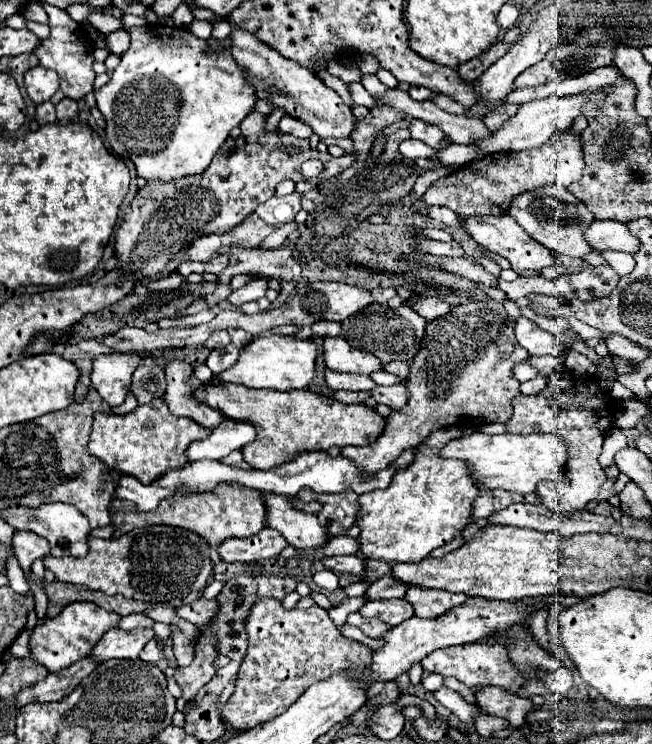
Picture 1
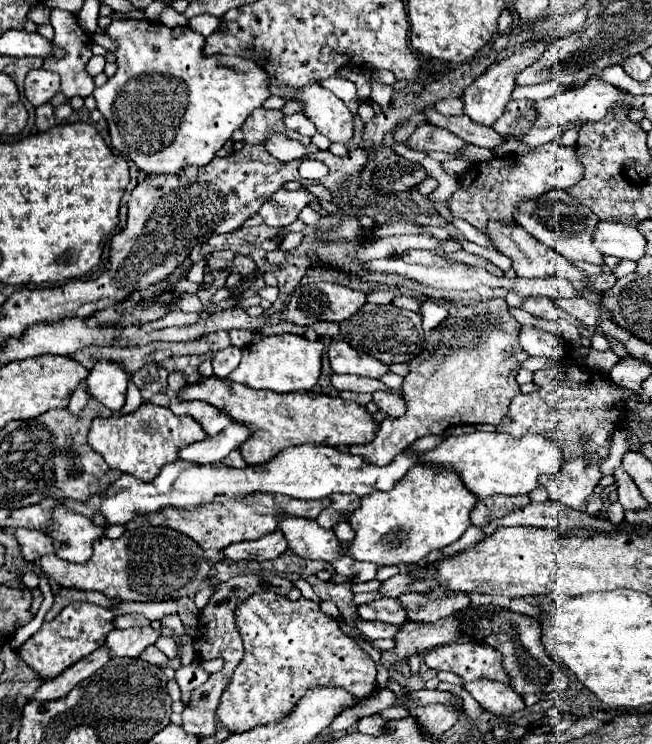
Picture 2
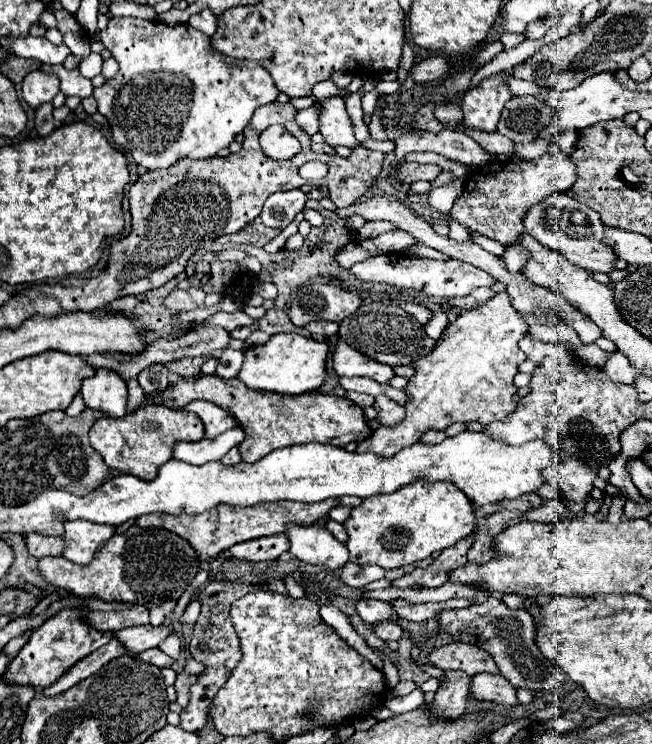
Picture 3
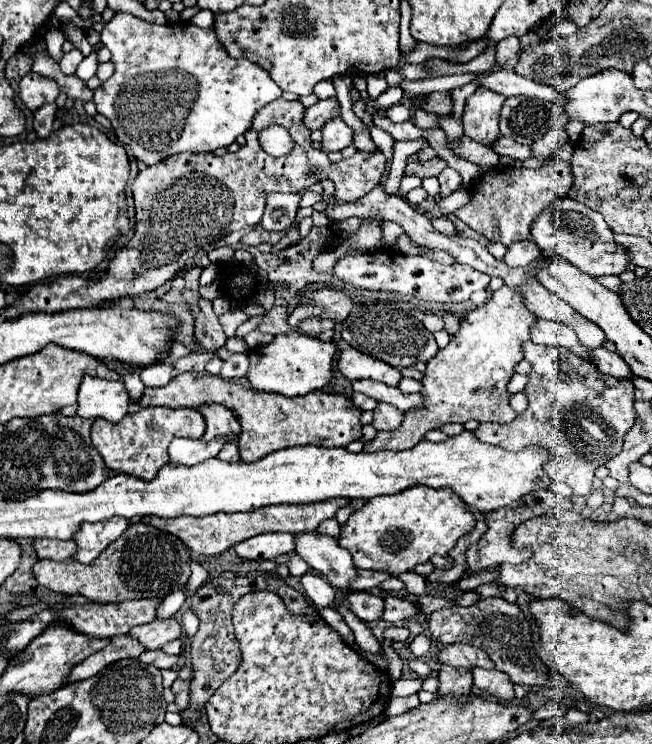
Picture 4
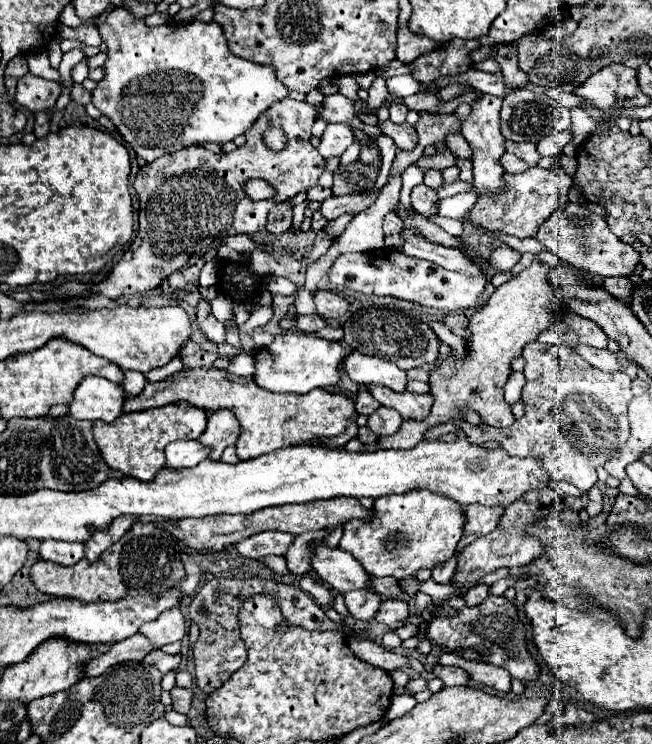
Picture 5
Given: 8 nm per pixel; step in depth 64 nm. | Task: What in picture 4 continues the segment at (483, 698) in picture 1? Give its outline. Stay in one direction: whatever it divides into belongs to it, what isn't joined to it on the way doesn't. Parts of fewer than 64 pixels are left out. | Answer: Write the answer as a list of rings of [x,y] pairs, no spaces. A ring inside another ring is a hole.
[[[472,668],[472,676],[474,676],[474,686],[480,690],[486,690],[490,694],[494,694],[500,700],[512,700],[514,698],[514,690],[512,690],[512,682],[510,676],[502,670],[486,670],[486,668]]]

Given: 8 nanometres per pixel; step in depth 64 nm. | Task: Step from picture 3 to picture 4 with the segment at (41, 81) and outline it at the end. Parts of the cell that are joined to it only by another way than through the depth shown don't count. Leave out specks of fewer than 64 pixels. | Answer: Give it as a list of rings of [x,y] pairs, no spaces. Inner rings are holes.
[[[30,72],[20,80],[20,100],[30,110],[38,110],[40,106],[44,106],[48,102],[54,102],[58,94],[60,94],[58,84],[40,74]]]

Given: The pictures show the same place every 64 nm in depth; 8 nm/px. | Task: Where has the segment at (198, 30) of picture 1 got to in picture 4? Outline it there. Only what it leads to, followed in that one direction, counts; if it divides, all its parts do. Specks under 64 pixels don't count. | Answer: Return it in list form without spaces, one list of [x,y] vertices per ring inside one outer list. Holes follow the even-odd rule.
[[[202,10],[202,12],[198,12],[190,22],[196,24],[196,26],[202,26],[202,28],[212,28],[212,24],[214,24],[214,14],[212,14],[210,10]]]

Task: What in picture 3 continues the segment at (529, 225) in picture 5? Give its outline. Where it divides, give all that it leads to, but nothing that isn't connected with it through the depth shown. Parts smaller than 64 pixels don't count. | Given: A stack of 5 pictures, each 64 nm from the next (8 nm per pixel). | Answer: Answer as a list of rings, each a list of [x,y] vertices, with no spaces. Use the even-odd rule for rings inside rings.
[[[552,144],[544,158],[528,164],[496,160],[496,164],[488,164],[488,168],[472,168],[466,176],[464,192],[454,200],[450,216],[482,236],[488,236],[504,246],[512,246],[526,232],[524,216],[528,214],[528,208],[544,202],[554,192],[568,192],[574,182],[576,168],[572,160],[556,144]]]

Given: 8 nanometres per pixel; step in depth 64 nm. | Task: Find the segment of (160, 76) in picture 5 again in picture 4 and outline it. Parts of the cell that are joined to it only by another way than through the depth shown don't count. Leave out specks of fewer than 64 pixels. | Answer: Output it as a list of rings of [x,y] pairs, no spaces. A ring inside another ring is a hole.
[[[116,12],[100,36],[102,44],[112,52],[114,76],[94,90],[94,104],[98,112],[112,122],[116,136],[126,150],[148,166],[178,152],[212,152],[230,146],[236,136],[244,134],[252,126],[260,108],[282,96],[282,88],[272,80],[268,70],[248,60],[230,58],[216,38],[214,28],[200,28],[192,22],[158,26],[132,14]]]

